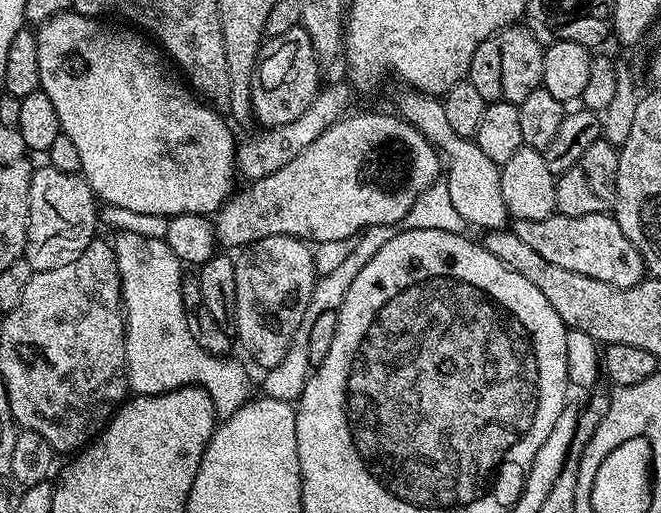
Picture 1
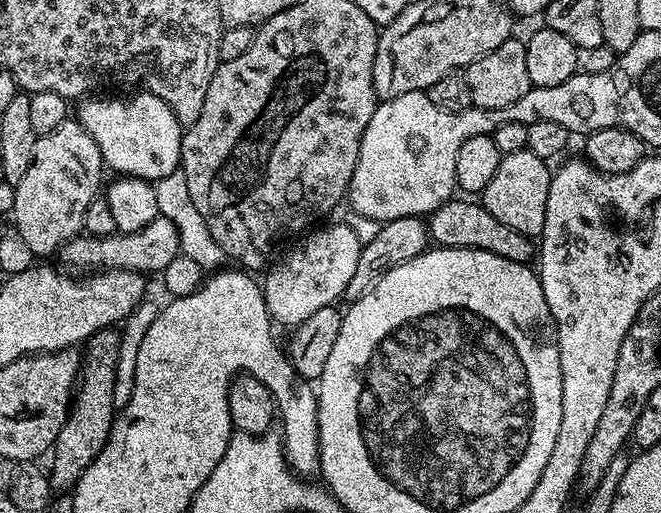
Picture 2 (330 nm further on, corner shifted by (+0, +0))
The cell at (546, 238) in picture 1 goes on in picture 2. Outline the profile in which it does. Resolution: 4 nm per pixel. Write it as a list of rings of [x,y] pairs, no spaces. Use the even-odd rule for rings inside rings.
[[[453,198],[442,206],[438,206],[427,217],[428,235],[433,245],[441,248],[477,248],[490,254],[498,254],[502,258],[510,258],[510,262],[528,264],[534,256],[534,244],[529,237],[518,230],[505,226],[486,210],[483,203],[472,198]]]

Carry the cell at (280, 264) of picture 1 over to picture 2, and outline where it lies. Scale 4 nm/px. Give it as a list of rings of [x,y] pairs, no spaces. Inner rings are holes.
[[[348,223],[319,228],[309,231],[289,256],[282,257],[280,261],[277,259],[263,273],[264,301],[268,315],[277,325],[295,326],[306,322],[306,318],[310,318],[310,314],[315,314],[317,310],[333,307],[336,299],[347,293],[350,278],[354,278],[354,270],[358,270],[362,245],[358,238],[354,238],[354,230],[350,230]]]

